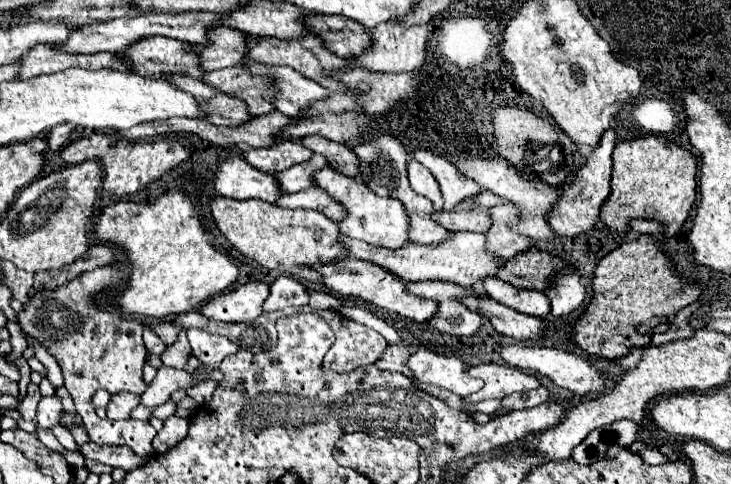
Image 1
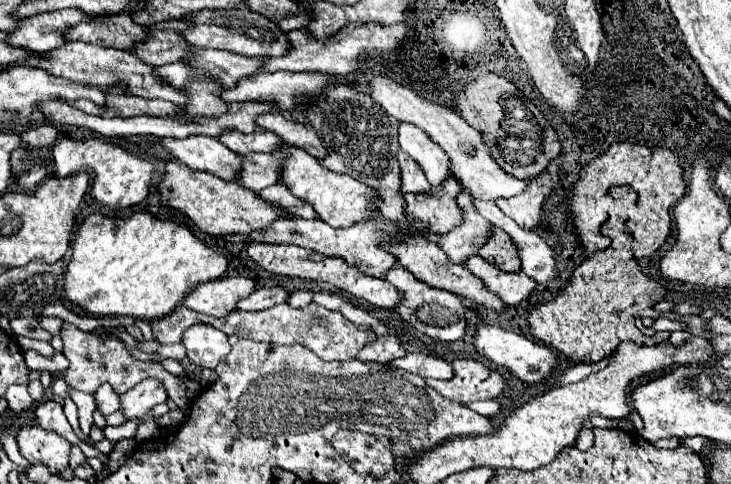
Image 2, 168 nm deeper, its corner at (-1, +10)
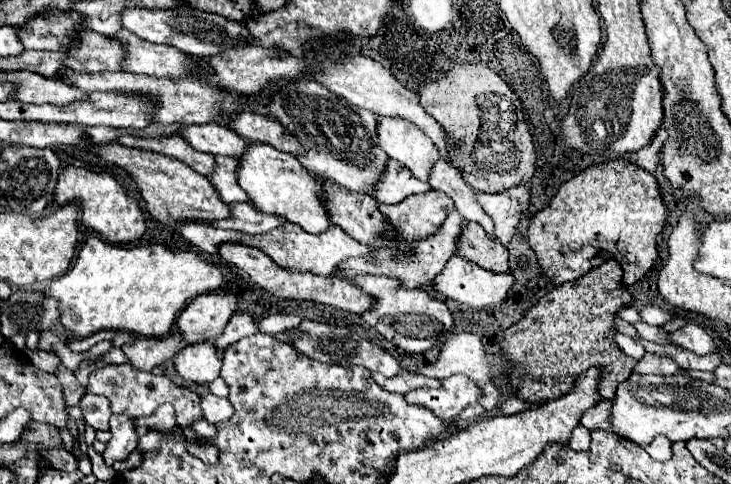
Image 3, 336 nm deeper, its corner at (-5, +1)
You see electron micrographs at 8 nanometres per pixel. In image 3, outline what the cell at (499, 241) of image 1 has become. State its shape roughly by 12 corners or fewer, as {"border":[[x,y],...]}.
{"border":[[453,210],[433,238],[413,242],[415,256],[375,262],[351,258],[343,278],[393,276],[405,288],[427,286],[457,254],[465,218]]}

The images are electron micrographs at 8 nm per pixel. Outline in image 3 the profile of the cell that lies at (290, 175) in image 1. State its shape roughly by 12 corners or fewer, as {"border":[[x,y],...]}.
{"border":[[215,156],[211,176],[221,200],[227,204],[249,202],[237,182],[239,160]]}

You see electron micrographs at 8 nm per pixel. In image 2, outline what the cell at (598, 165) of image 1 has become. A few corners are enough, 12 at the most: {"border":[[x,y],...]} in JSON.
{"border":[[547,167],[525,193],[495,203],[517,225],[531,229],[559,175]]}

